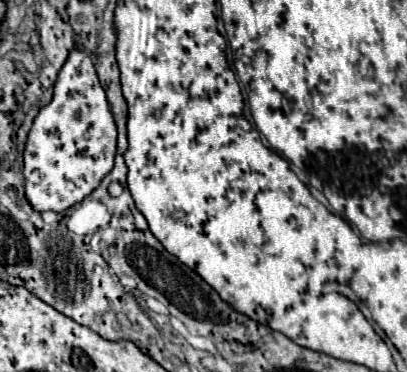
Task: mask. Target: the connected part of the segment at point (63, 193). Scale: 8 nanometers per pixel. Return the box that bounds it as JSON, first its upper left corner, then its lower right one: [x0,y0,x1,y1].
[25,45,117,211]

